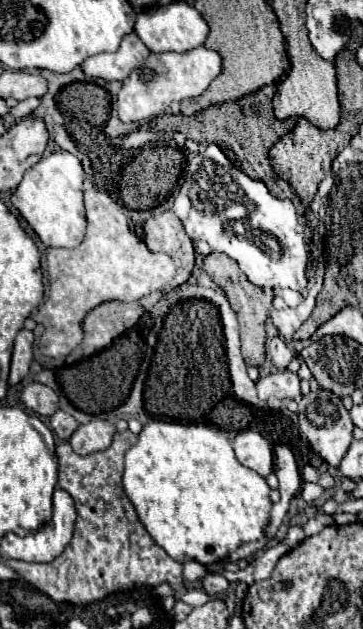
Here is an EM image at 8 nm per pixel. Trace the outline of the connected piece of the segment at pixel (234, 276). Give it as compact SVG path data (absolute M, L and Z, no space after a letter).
M210 253L204 259L204 271L212 277L212 281L222 287L222 291L226 293L233 311L238 315L238 323L240 323L240 339L242 339L242 355L244 361L248 365L260 367L264 363L264 341L266 341L266 333L264 333L264 323L268 319L270 307L272 307L272 295L264 293L264 289L254 287L246 275L242 275L238 263L234 263L228 255L222 253Z

